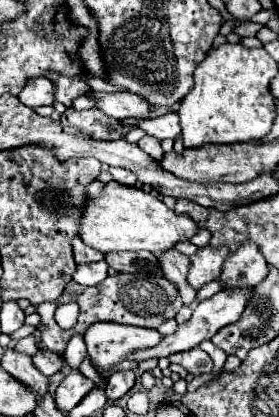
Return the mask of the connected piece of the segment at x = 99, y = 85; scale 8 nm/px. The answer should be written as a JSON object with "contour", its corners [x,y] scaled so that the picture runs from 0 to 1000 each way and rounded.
{"contour":[[[337,182],[315,187],[315,201],[323,201],[323,211],[344,216],[344,221],[444,221],[437,211],[416,211],[416,206],[401,206],[401,201],[380,201],[380,192],[358,192],[358,187],[337,187]]]}

